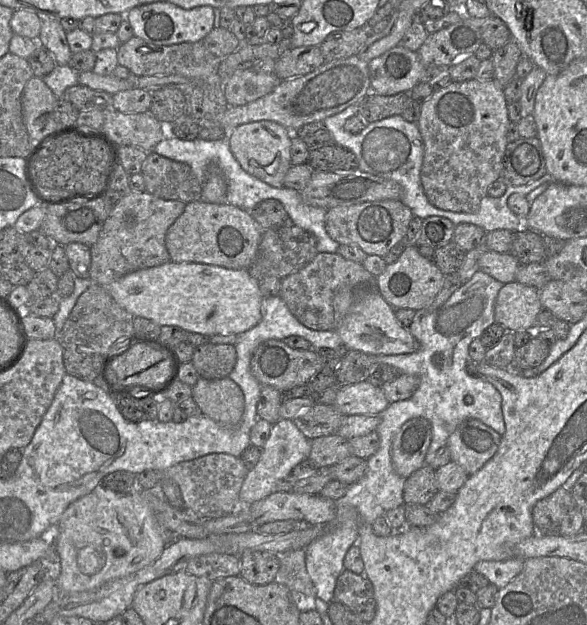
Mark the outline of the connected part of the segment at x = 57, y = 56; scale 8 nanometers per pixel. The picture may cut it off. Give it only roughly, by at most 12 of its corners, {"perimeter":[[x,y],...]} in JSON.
{"perimeter":[[40,16],[39,45],[57,65],[72,52],[59,19]]}

